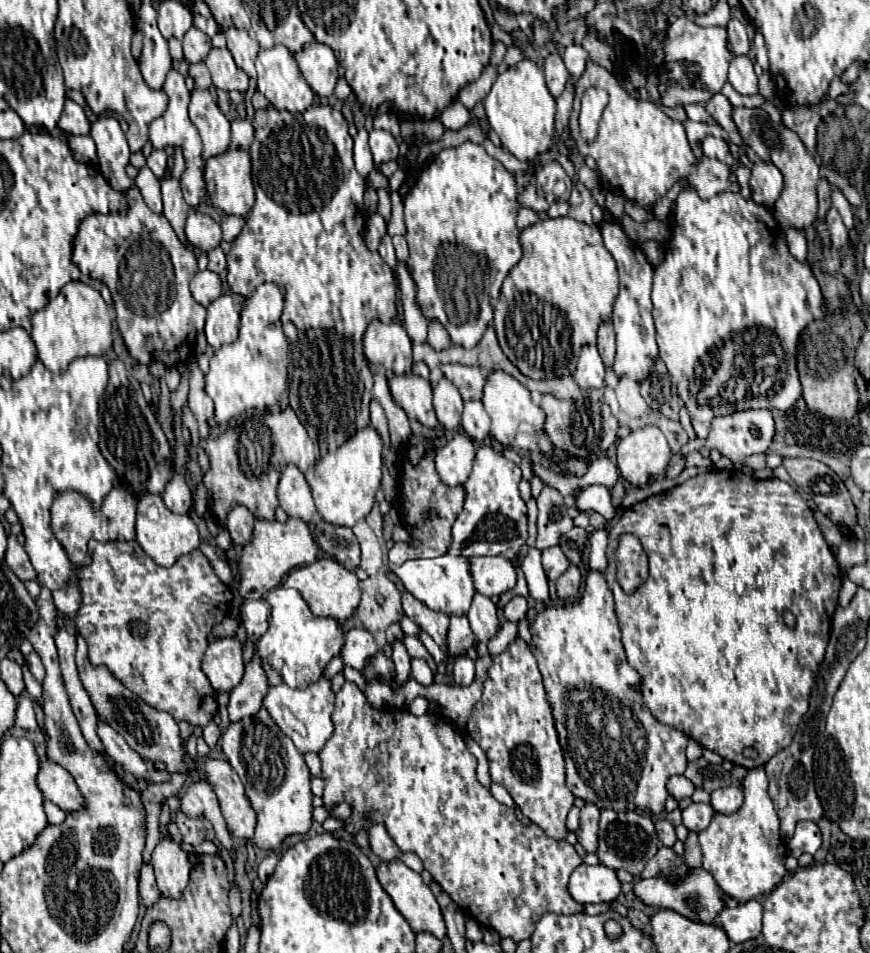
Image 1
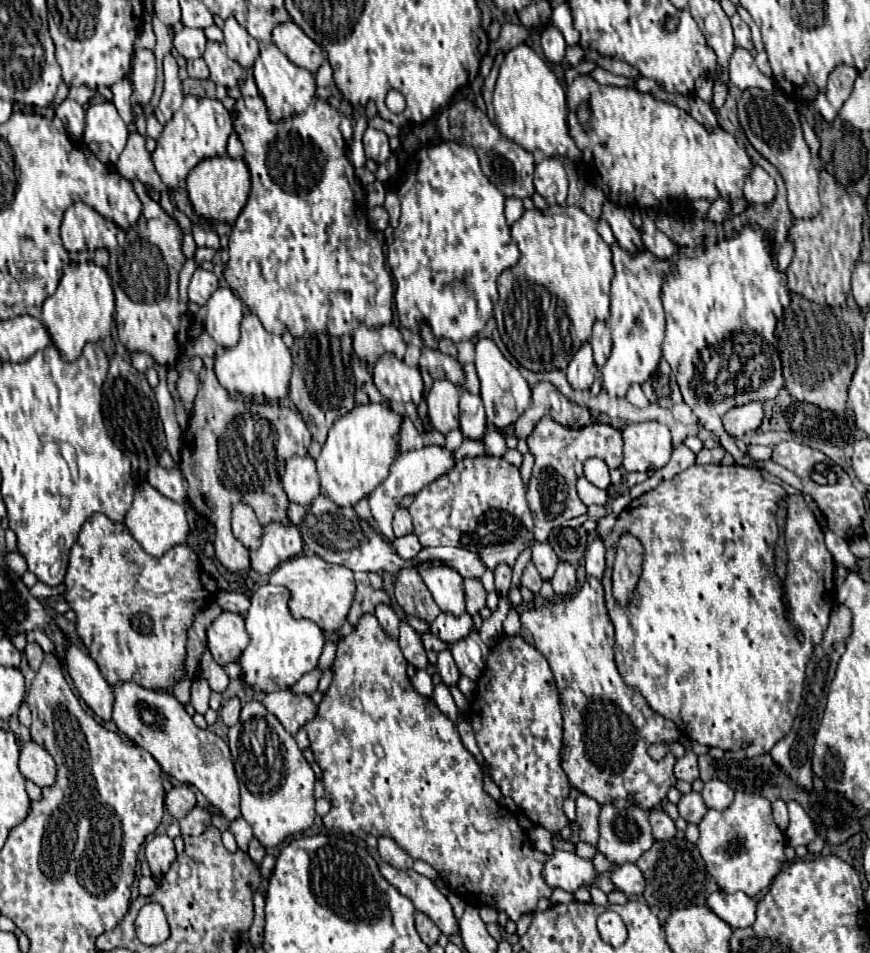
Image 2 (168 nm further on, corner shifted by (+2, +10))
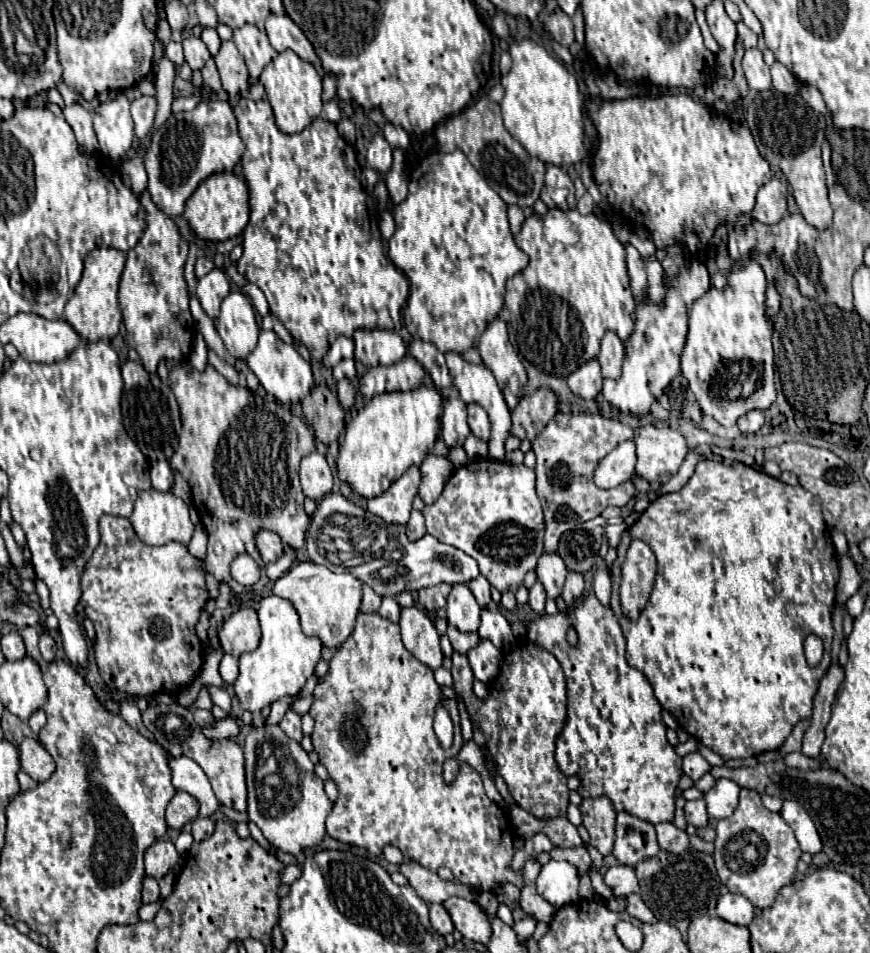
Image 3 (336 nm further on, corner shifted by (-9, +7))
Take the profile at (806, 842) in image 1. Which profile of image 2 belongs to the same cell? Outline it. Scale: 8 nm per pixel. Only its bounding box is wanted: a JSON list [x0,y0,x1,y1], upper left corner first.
[786,801,816,847]

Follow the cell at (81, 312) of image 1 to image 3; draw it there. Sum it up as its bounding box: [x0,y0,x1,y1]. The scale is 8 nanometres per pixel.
[63,248,125,342]

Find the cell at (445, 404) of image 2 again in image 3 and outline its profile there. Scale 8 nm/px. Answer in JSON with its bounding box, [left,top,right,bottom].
[441,398,469,448]

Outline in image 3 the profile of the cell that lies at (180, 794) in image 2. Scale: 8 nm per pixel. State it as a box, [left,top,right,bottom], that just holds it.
[165,792,199,830]

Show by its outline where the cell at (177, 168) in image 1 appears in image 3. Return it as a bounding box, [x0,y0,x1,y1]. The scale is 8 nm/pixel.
[143,100,245,218]

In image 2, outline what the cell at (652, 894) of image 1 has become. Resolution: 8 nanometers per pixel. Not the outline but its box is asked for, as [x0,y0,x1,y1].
[612,863,646,895]

